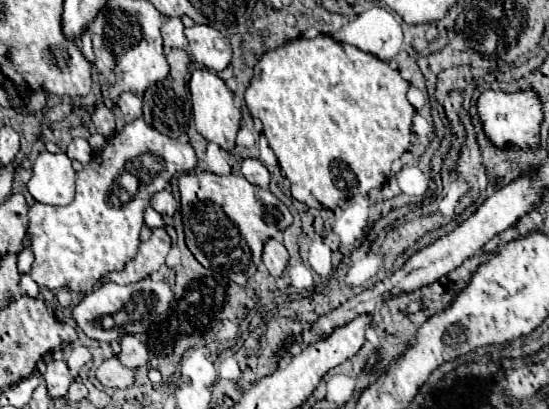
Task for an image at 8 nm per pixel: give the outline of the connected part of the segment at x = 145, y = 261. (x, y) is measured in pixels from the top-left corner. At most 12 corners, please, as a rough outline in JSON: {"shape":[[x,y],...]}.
{"shape":[[153,229],[139,245],[137,257],[121,273],[101,283],[135,283],[161,269],[171,237]]}

